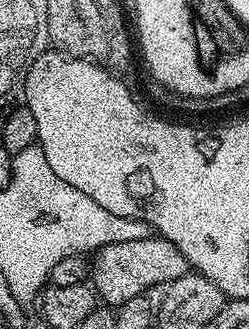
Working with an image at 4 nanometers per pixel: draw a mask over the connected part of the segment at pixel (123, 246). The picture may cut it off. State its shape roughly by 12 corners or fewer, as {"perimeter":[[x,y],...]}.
{"perimeter":[[158,235],[102,245],[89,281],[108,306],[189,272]]}

